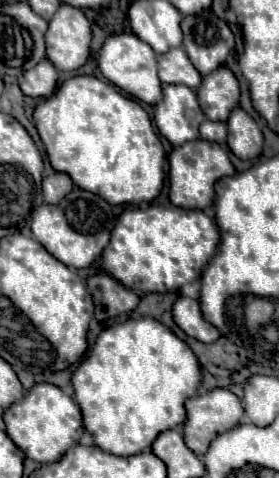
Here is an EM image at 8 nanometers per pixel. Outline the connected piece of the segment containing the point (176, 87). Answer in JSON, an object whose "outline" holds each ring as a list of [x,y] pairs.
{"outline":[[[162,84],[164,98],[154,106],[158,132],[174,146],[198,138],[204,114],[198,106],[196,92],[184,84]]]}

